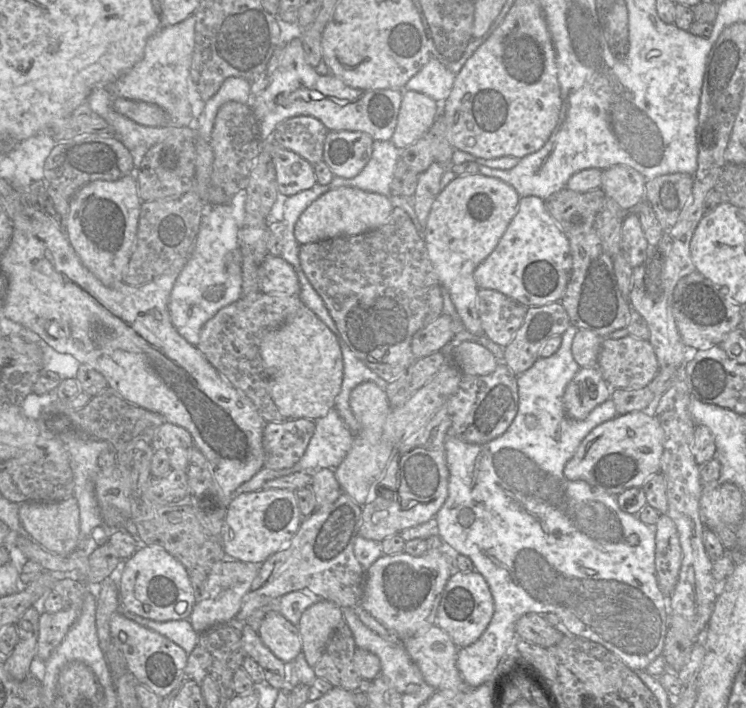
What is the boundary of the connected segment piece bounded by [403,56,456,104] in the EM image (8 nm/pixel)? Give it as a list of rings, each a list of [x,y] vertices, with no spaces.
[[[438,59],[429,61],[404,85],[403,90],[423,93],[438,104],[443,103],[450,95],[455,74],[446,68]]]

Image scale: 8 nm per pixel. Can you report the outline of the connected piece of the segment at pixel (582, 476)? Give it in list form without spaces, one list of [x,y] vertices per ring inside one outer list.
[[[643,410],[617,415],[595,427],[582,440],[564,467],[567,479],[587,482],[598,491],[618,495],[631,487],[642,487],[652,475],[660,472],[664,431],[654,415]]]

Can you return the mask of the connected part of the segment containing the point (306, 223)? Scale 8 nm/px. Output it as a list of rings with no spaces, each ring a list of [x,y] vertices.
[[[342,186],[323,193],[301,213],[295,223],[294,236],[300,245],[304,245],[362,234],[384,225],[390,218],[393,208],[389,198],[382,194]]]

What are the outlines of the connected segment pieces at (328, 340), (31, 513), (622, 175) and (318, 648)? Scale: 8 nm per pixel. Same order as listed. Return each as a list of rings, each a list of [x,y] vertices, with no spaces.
[[[303,305],[261,342],[260,354],[270,377],[270,395],[286,420],[317,420],[334,408],[343,381],[343,358],[336,336]]]
[[[72,496],[59,502],[24,502],[19,504],[19,519],[28,537],[48,551],[66,556],[80,541],[80,515],[77,499]]]
[[[615,165],[602,171],[602,185],[606,197],[613,199],[622,210],[630,212],[645,201],[645,177],[627,165]]]
[[[323,600],[308,607],[297,625],[302,653],[307,663],[314,667],[320,659],[328,641],[344,621],[342,608],[329,600]]]

